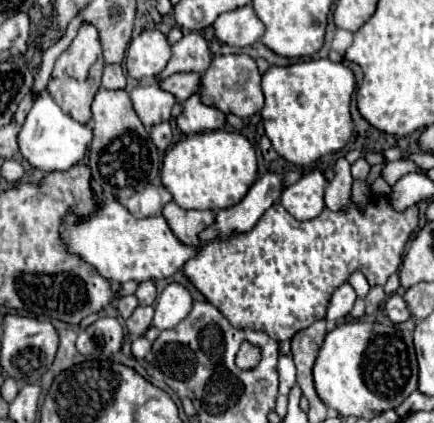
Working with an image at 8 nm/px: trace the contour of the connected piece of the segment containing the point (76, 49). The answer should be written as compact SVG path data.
M83 22L71 46L57 58L53 74L47 84L51 98L61 106L61 110L81 124L87 124L91 120L91 102L97 90L101 88L101 76L99 76L101 66L103 66L103 50L101 50L99 32L93 24Z

